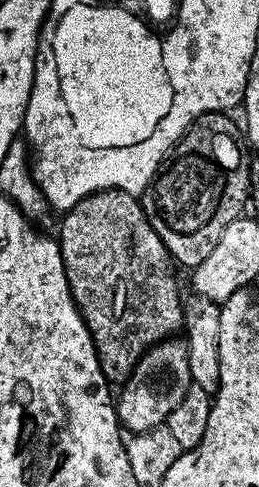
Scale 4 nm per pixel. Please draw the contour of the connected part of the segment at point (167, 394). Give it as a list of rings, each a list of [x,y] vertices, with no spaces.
[[[179,337],[164,339],[163,342],[150,347],[139,358],[139,364],[133,369],[127,382],[122,384],[120,391],[123,392],[120,395],[118,392],[117,395],[120,424],[131,433],[164,426],[169,413],[177,409],[177,405],[181,403],[181,397],[185,397],[185,393],[192,385],[186,342]]]

